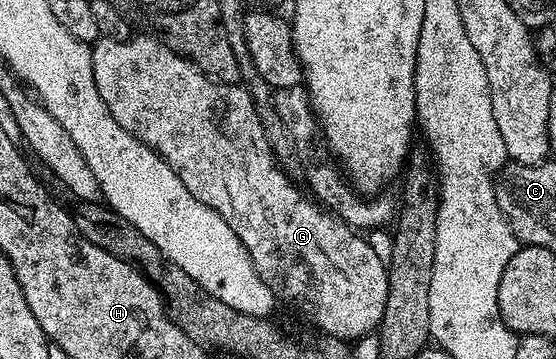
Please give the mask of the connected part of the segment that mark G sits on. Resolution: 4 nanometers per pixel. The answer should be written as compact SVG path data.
M130 35L126 41L99 36L98 40L93 42L92 71L96 79L96 91L100 91L100 99L104 99L108 111L112 111L112 119L116 119L116 123L120 123L120 127L124 127L124 131L128 131L133 137L143 141L149 149L154 149L159 153L168 163L168 167L172 167L172 171L176 171L176 175L188 187L188 191L192 191L192 195L196 195L196 199L207 204L208 207L214 208L227 221L229 227L239 236L240 241L247 248L256 275L274 292L275 298L281 304L283 301L284 304L291 305L296 312L303 313L312 324L319 325L327 333L325 335L327 338L337 339L343 343L365 338L370 335L366 333L372 332L373 329L375 332L381 326L384 307L388 303L387 262L382 261L380 255L376 255L376 251L372 251L369 240L361 232L351 229L341 217L327 211L313 196L307 195L305 192L302 194L294 186L293 179L285 173L287 170L274 156L273 149L265 137L260 115L257 114L248 91L241 84L223 85L221 81L215 81L213 77L207 77L193 61L180 56L165 41L154 35L146 36L150 37Z

